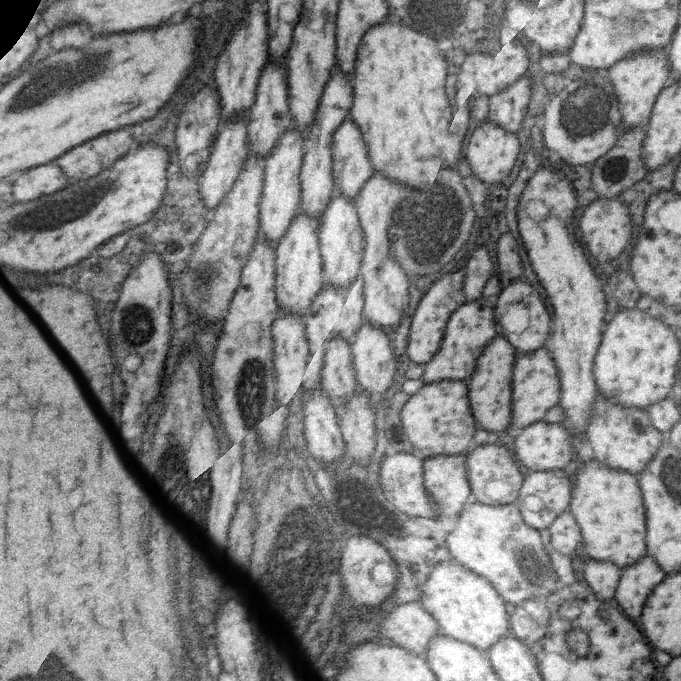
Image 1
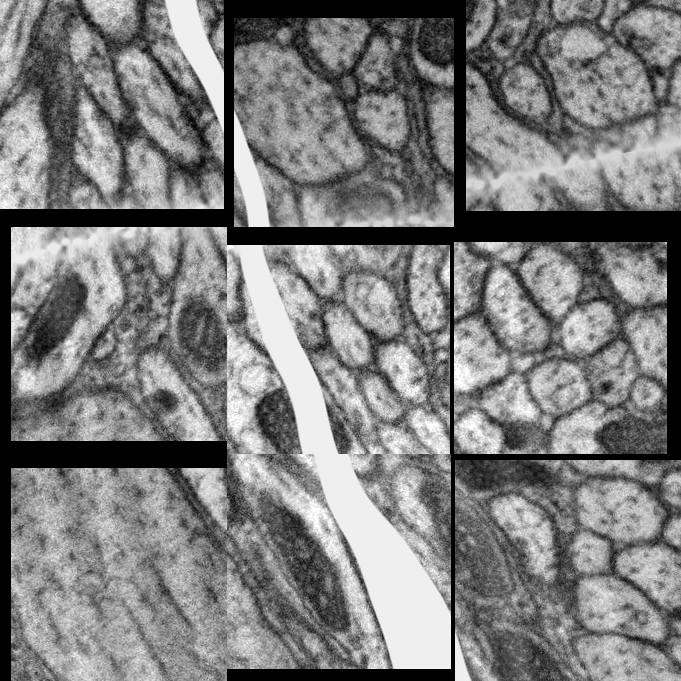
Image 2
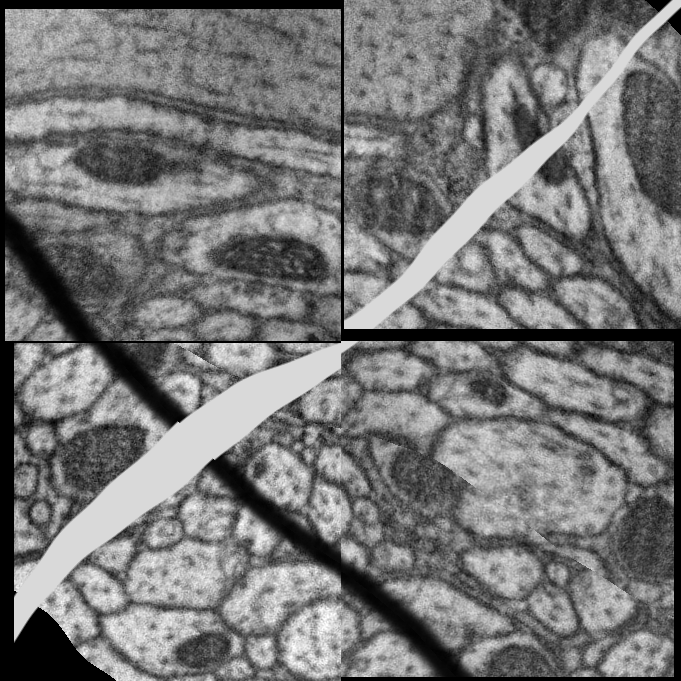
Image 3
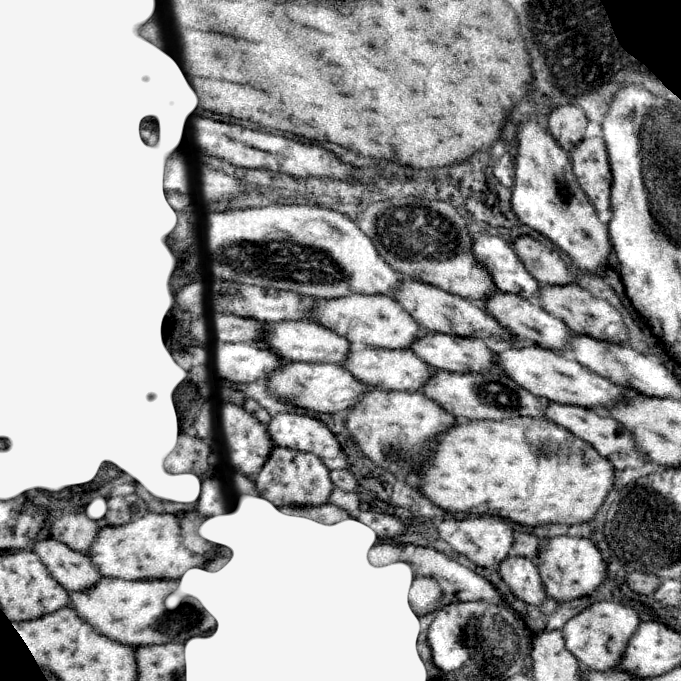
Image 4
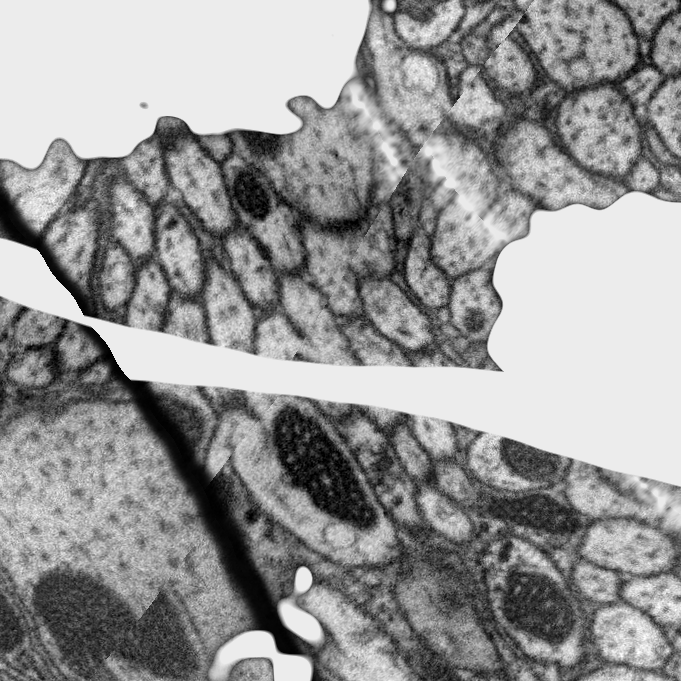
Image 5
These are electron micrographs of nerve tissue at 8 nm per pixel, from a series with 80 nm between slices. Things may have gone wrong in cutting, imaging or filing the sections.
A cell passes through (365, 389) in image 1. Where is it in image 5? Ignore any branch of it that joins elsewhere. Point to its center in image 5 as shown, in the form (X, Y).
(434, 429)

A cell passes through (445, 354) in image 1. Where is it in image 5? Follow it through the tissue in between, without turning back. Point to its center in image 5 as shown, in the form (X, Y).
(462, 245)

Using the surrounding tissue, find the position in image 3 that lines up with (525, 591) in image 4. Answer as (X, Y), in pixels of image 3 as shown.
(563, 627)

